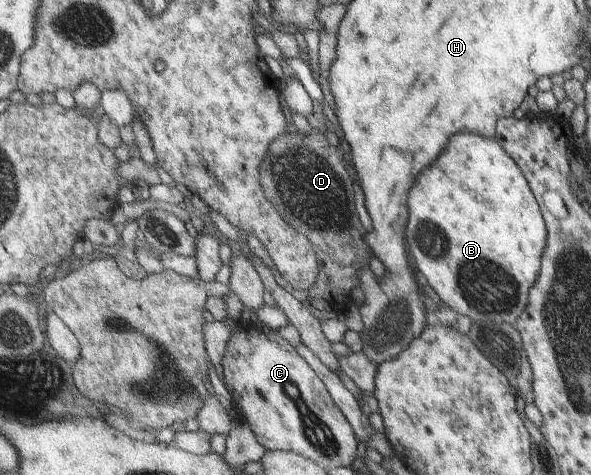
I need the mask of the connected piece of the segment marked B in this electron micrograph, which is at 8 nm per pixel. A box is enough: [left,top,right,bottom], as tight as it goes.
[407,134,545,326]

